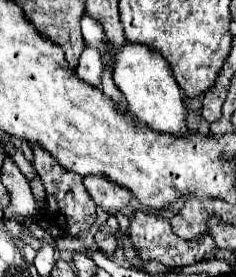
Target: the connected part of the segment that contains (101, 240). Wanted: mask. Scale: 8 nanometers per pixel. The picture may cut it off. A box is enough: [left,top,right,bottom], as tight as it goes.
[95,232,117,254]

